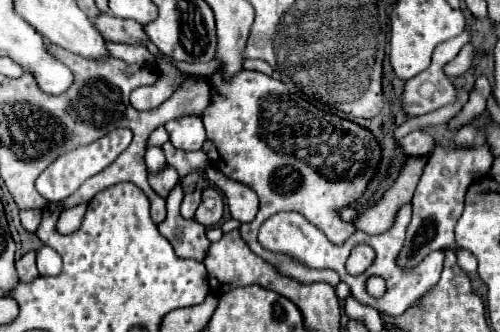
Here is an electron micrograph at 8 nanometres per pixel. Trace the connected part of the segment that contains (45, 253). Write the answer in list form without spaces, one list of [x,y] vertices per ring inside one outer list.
[[[42,247],[38,251],[38,271],[47,276],[56,276],[62,271],[62,259],[52,247]]]

